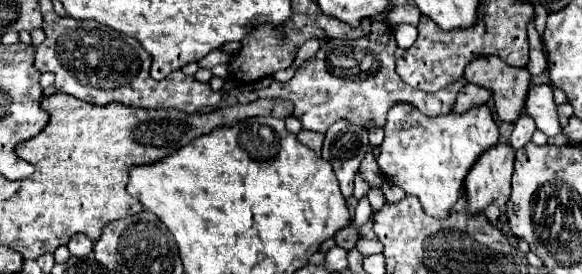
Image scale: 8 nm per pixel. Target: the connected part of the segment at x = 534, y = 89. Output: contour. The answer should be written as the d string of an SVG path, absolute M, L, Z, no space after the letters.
M551 84L531 86L527 96L525 112L535 120L537 128L547 136L557 136L561 132L561 124L557 118L557 104L553 100Z

